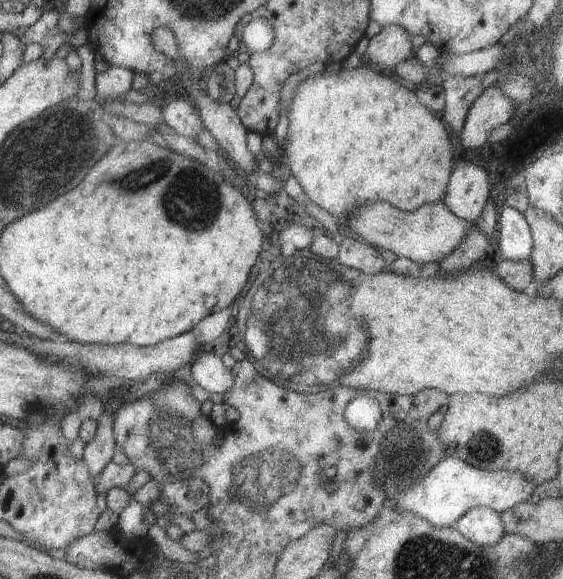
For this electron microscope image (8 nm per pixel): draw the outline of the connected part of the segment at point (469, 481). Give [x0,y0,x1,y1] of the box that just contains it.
[391,457,537,527]

